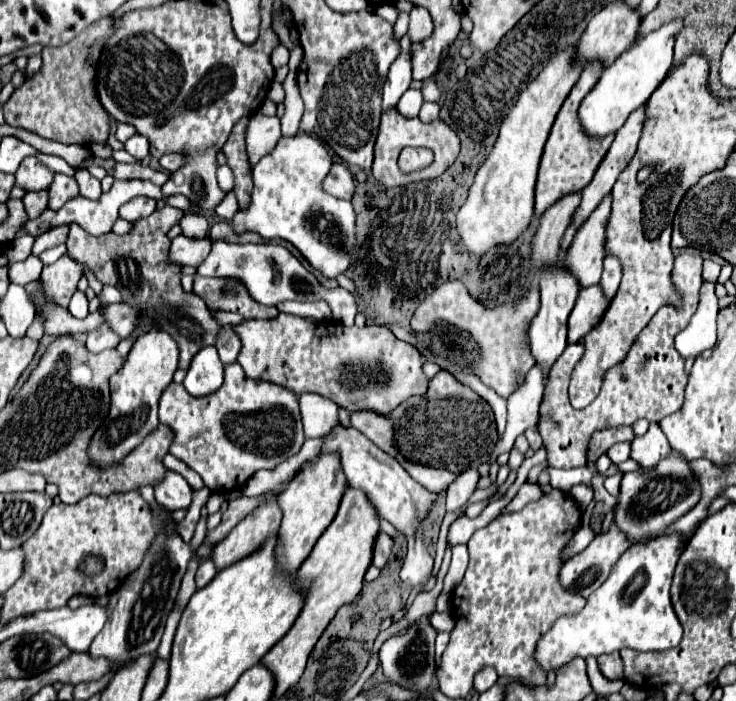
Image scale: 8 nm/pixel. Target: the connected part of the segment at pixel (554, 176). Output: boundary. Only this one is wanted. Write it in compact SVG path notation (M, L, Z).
M602 61L590 63L582 71L578 83L570 91L568 99L564 101L564 105L562 105L562 109L560 109L556 121L554 121L554 127L550 131L550 137L548 137L548 143L546 143L546 149L544 149L544 155L542 155L542 163L540 163L540 173L538 173L538 183L536 183L536 211L534 211L534 215L542 215L560 197L584 189L592 181L598 165L602 163L604 155L608 153L608 149L614 141L614 135L602 137L602 139L588 137L588 133L584 133L580 119L578 119L580 101L584 99L584 95L590 93L592 85L596 85L596 79L600 79L602 71L604 71Z

